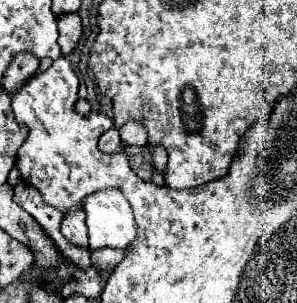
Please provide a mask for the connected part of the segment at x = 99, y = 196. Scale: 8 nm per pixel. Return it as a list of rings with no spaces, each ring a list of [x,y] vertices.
[[[106,188],[90,194],[84,200],[84,212],[86,212],[86,226],[88,226],[88,250],[100,250],[100,248],[126,248],[130,242],[136,240],[138,226],[134,220],[132,206],[124,198],[124,194],[118,188]]]

